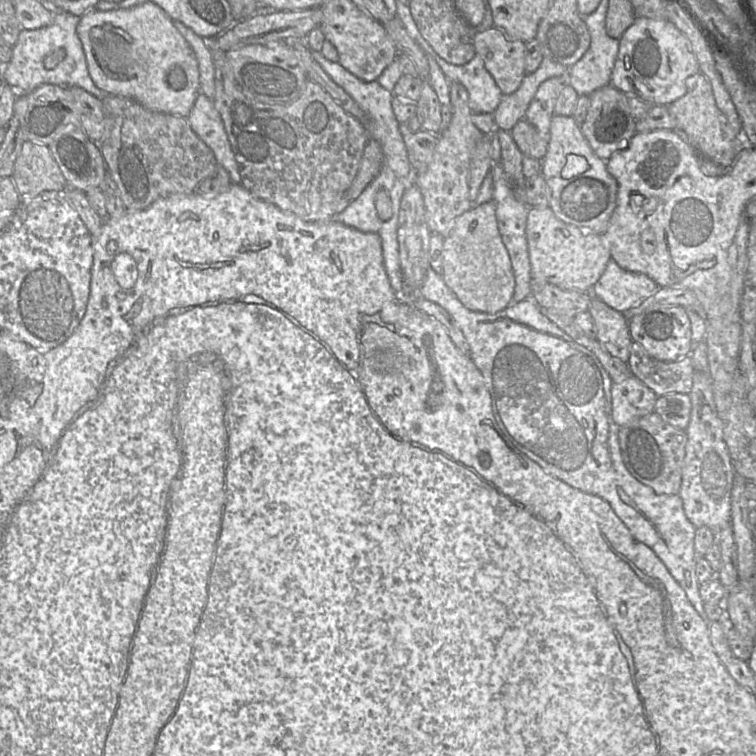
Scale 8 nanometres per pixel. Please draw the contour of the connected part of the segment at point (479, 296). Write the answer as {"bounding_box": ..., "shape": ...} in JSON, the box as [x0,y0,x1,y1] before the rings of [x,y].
{"bounding_box":[441,201,515,313],"shape":[[[494,201],[471,207],[456,218],[444,236],[441,275],[461,303],[471,311],[495,313],[511,305],[515,276],[502,241]]]}

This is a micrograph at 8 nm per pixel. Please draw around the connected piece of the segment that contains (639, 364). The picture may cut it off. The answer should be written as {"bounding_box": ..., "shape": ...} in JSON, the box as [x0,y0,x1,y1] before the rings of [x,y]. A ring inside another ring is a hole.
{"bounding_box":[627,342,695,397],"shape":[[[632,342],[627,364],[632,375],[643,382],[658,397],[669,393],[689,394],[693,387],[695,370],[689,356],[677,361],[659,361],[648,355],[640,344]]]}

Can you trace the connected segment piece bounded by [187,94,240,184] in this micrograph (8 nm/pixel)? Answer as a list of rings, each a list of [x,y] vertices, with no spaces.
[[[199,94],[187,120],[197,136],[212,150],[217,164],[227,170],[230,182],[239,184],[239,166],[230,147],[221,116],[212,99]]]

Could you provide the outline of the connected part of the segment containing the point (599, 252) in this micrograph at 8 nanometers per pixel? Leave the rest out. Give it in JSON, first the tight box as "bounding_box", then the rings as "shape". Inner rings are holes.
{"bounding_box":[526,207,611,293],"shape":[[[550,207],[529,209],[526,239],[533,281],[544,280],[567,290],[590,293],[611,260],[602,234],[585,232],[561,221]]]}

